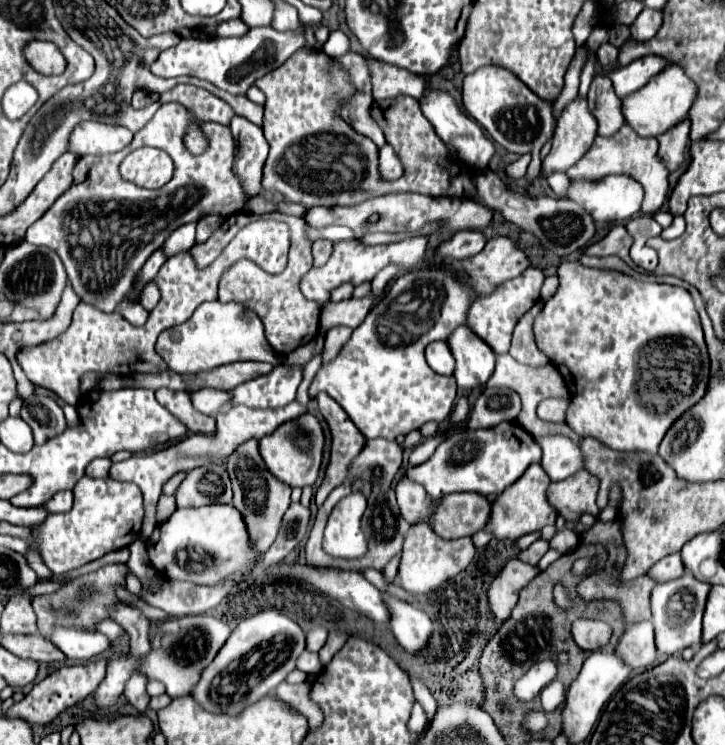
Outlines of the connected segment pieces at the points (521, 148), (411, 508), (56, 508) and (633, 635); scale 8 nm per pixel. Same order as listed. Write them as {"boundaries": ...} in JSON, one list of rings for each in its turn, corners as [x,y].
{"boundaries":[[[[482,66],[464,76],[462,106],[486,132],[514,154],[538,154],[540,148],[552,138],[556,120],[552,116],[552,102],[540,100],[514,72],[502,66]]],[[[402,476],[396,482],[396,500],[406,522],[416,524],[418,520],[430,520],[432,500],[424,492],[422,484],[416,484],[414,480],[406,480],[406,476]]],[[[64,490],[64,492],[54,494],[54,498],[44,504],[44,508],[48,508],[50,512],[66,512],[66,510],[70,510],[72,508],[72,492]]],[[[638,622],[628,626],[616,646],[616,652],[634,670],[650,668],[656,662],[652,622]]]]}

